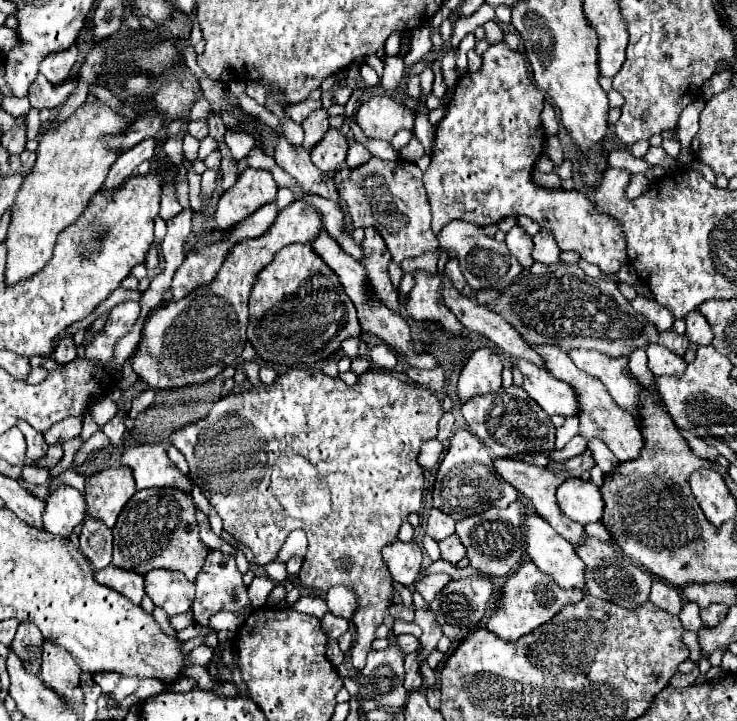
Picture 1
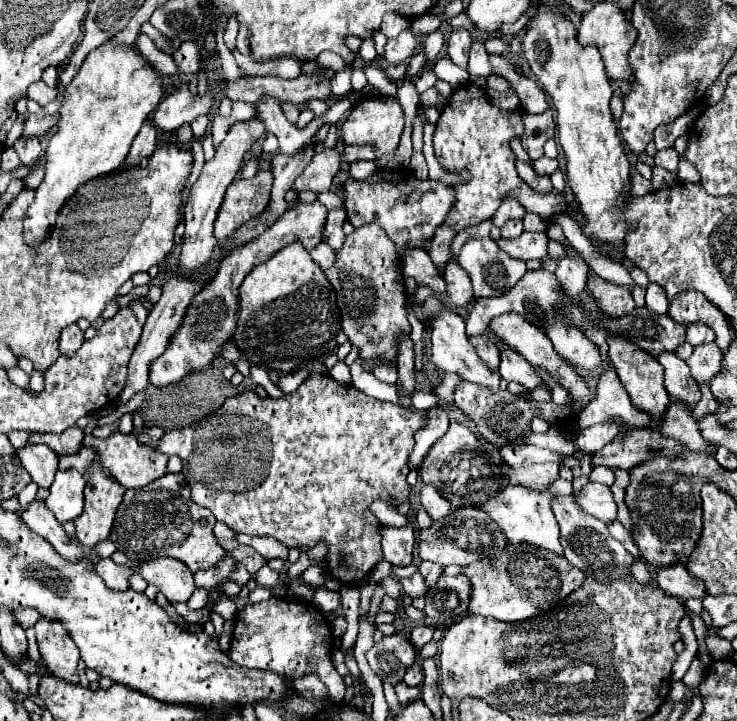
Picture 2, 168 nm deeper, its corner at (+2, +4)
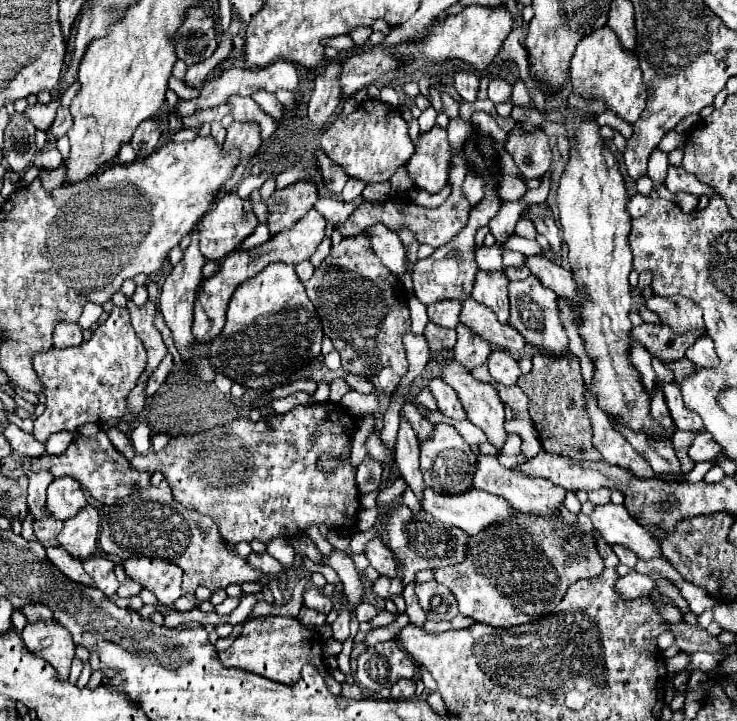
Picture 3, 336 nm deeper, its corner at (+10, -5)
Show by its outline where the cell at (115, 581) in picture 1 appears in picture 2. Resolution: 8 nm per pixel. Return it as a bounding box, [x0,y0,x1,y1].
[95,559,137,591]

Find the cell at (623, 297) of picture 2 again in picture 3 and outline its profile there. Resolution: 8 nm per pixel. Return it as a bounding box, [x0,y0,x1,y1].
[525,256,581,306]

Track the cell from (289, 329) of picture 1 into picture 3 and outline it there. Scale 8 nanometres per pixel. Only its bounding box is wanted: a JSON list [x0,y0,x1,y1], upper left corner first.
[209,264,323,390]

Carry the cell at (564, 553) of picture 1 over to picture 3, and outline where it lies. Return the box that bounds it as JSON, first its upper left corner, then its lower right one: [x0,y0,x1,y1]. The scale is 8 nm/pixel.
[421,486,509,534]

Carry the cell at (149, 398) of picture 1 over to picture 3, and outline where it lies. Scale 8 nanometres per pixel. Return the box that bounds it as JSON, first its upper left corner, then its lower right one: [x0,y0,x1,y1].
[107,428,135,460]

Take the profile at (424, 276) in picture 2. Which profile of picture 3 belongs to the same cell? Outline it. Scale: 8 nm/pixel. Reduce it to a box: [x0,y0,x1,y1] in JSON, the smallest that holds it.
[369,226,407,276]

